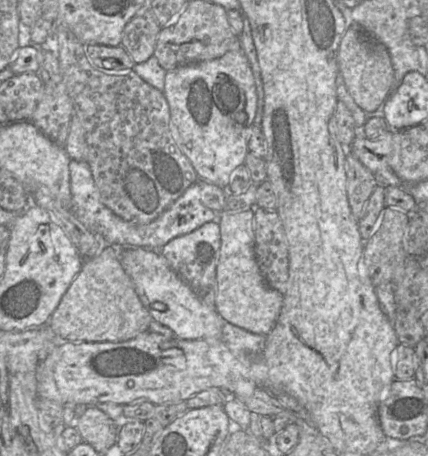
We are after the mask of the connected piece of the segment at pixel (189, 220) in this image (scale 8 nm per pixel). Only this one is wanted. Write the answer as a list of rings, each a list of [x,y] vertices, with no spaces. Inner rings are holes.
[[[70,161],[71,211],[76,218],[95,236],[103,238],[111,245],[142,247],[160,251],[170,240],[191,233],[207,222],[217,220],[219,213],[204,206],[200,200],[200,186],[192,184],[158,218],[148,224],[127,222],[117,216],[101,201],[88,162]]]

